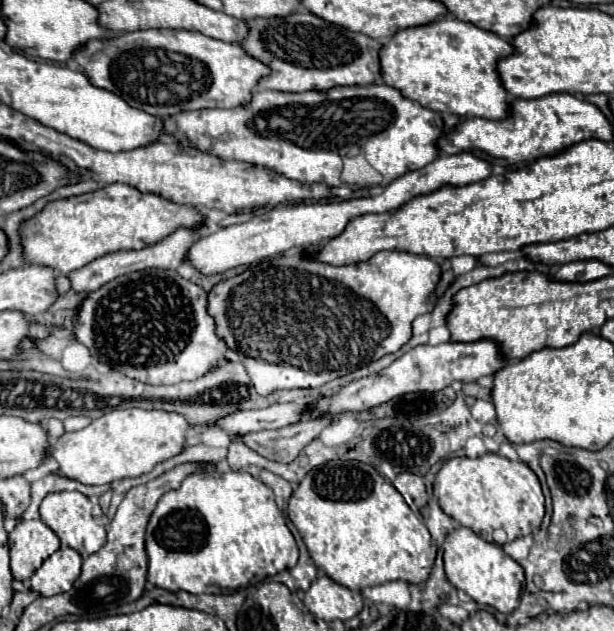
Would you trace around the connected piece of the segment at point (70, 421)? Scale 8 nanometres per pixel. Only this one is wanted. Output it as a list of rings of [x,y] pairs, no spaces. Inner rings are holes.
[[[72,416],[72,418],[66,418],[66,420],[64,420],[64,428],[66,428],[66,432],[76,432],[76,430],[86,428],[90,422],[92,422],[92,418],[86,418],[86,416]]]

